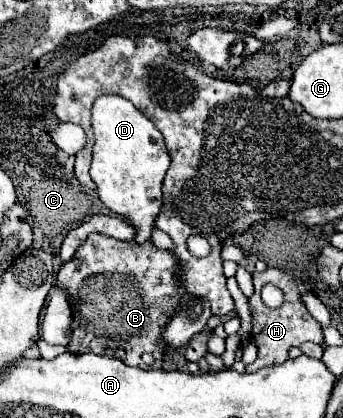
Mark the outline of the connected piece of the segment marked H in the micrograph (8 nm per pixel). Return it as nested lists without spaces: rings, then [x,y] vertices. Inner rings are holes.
[[[266,268],[264,272],[254,272],[252,278],[254,278],[254,288],[256,290],[248,298],[248,304],[250,304],[250,314],[252,314],[252,338],[254,338],[254,344],[258,348],[258,358],[250,366],[246,366],[246,372],[258,372],[260,368],[276,366],[276,364],[286,362],[288,350],[292,346],[302,346],[304,342],[324,344],[322,326],[310,316],[310,312],[304,306],[304,300],[302,300],[304,294],[312,292],[312,282],[310,280],[302,280],[298,276],[292,276],[290,272],[282,272],[280,268]],[[268,282],[276,284],[284,292],[284,306],[280,306],[276,310],[266,308],[260,300],[260,288]]]

